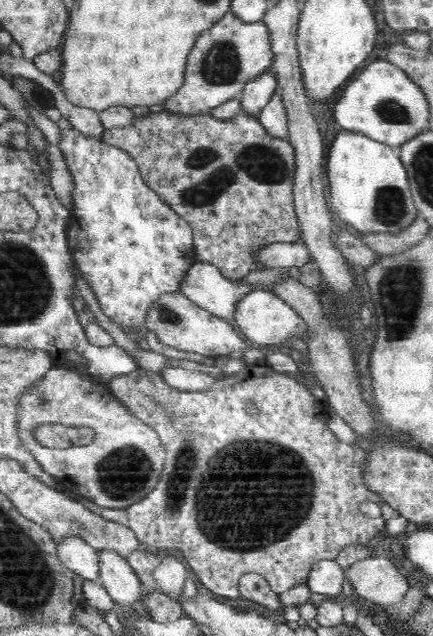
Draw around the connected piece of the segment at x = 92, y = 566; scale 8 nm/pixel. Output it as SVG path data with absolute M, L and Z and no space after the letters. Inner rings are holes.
M69 535L57 543L57 556L61 563L75 572L82 580L98 581L100 579L98 551L84 539Z

